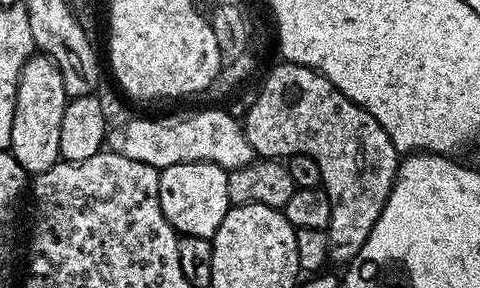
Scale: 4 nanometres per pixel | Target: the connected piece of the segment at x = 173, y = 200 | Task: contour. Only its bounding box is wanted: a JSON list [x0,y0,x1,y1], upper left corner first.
[159,163,231,239]

